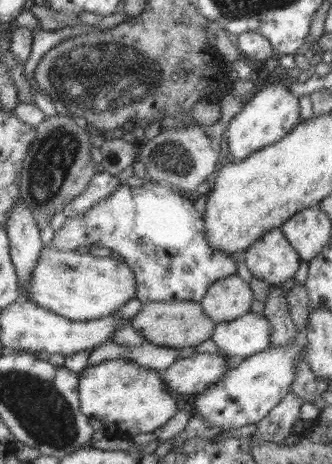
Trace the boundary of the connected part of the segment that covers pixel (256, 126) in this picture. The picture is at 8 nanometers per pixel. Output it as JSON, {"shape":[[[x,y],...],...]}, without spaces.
{"shape":[[[280,83],[268,84],[251,98],[251,102],[230,120],[225,129],[225,146],[232,150],[233,160],[244,160],[257,150],[278,142],[301,122],[299,98],[294,96],[287,86]]]}

